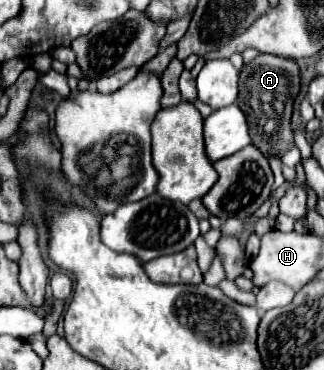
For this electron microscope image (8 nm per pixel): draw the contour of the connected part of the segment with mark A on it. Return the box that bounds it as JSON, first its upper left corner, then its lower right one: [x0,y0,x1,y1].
[238,55,300,155]

